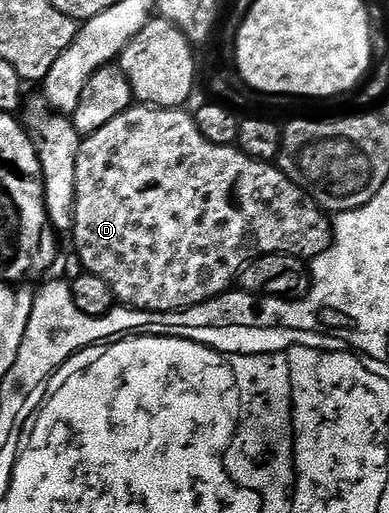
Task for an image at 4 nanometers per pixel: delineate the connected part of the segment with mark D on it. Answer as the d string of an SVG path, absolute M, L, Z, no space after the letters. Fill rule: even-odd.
M133 104L128 107L126 112L114 116L114 120L110 120L110 124L106 124L106 128L98 128L98 132L87 135L80 143L78 164L76 165L76 211L74 212L74 220L76 223L73 224L70 231L71 237L76 237L76 254L80 257L81 264L84 265L81 267L83 267L87 273L102 276L102 280L106 280L106 284L110 284L110 288L116 294L117 303L123 304L125 307L133 310L149 310L151 314L174 314L177 310L189 310L192 306L209 302L212 298L217 298L219 294L229 293L229 291L233 289L234 283L239 279L241 270L243 270L249 262L253 262L255 258L260 258L264 254L289 254L295 258L305 260L317 258L322 252L326 252L326 248L330 248L330 244L332 243L332 224L327 217L325 219L324 217L326 217L326 214L321 206L300 186L295 186L275 165L254 160L250 156L243 154L236 146L210 144L210 140L206 140L206 136L202 136L202 132L198 132L198 124L196 123L195 117L184 108L163 110L161 106Z

